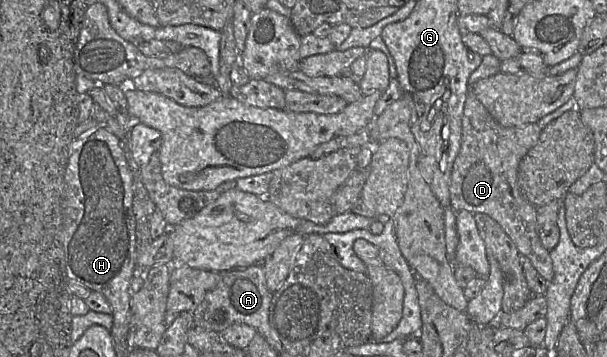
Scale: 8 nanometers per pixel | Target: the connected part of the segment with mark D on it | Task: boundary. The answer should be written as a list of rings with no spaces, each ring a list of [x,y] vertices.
[[[469,88],[462,116],[462,138],[459,153],[453,163],[449,192],[450,207],[455,211],[466,210],[473,214],[484,213],[493,218],[503,228],[516,245],[523,259],[528,259],[537,272],[547,282],[552,281],[554,271],[550,251],[541,243],[537,224],[537,207],[522,194],[518,185],[518,166],[521,159],[538,142],[542,129],[538,122],[518,127],[500,125],[475,97]]]

